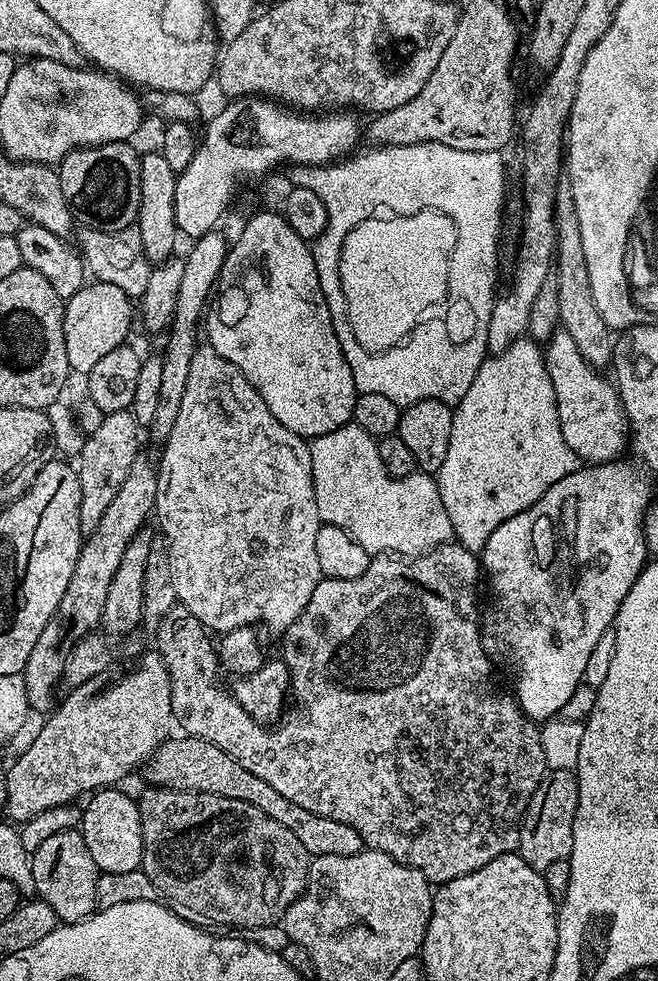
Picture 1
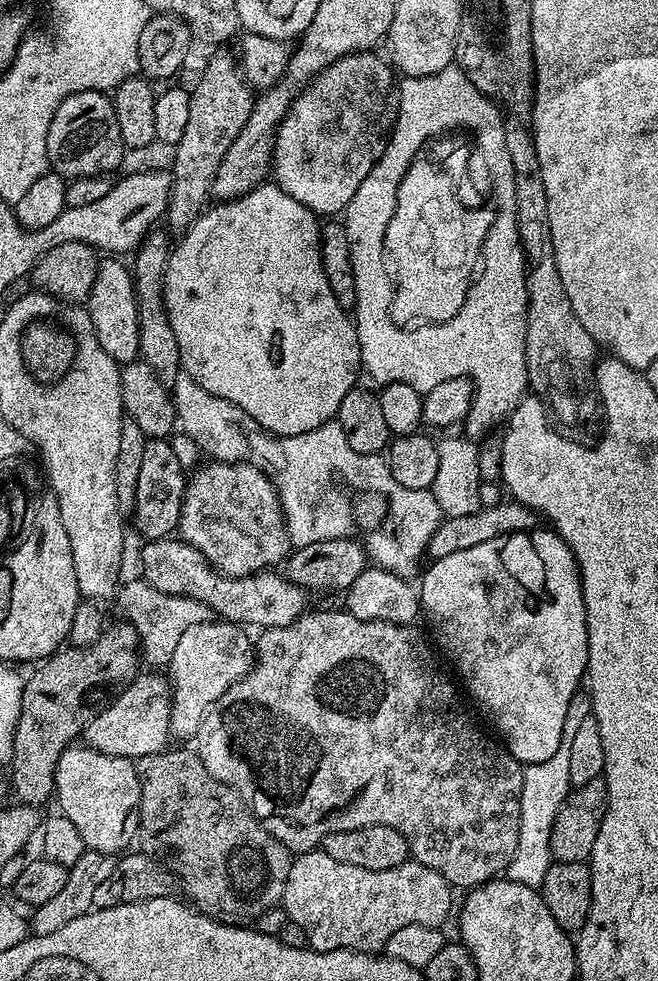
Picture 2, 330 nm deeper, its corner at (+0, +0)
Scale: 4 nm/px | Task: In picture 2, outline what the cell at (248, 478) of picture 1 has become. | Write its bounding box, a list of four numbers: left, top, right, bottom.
[178,462,293,576]

